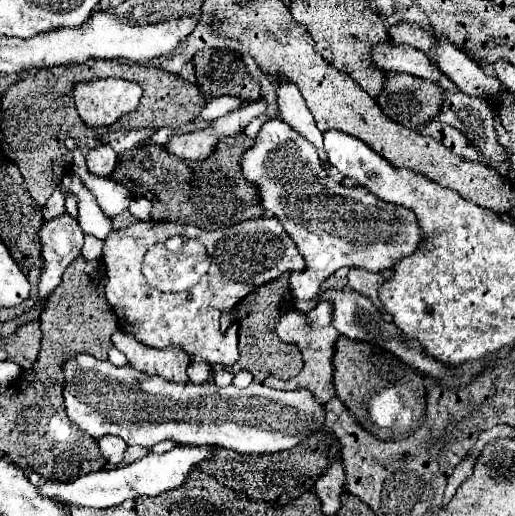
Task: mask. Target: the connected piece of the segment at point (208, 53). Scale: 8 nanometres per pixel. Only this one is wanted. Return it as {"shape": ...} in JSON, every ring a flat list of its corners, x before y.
{"shape":[[204,48,194,56,194,68,196,68,200,92,208,94,208,98,216,98,216,96,224,96,224,94,240,96,248,102,254,102,260,98,260,80,256,80,248,74,242,52,238,52,234,48]]}

